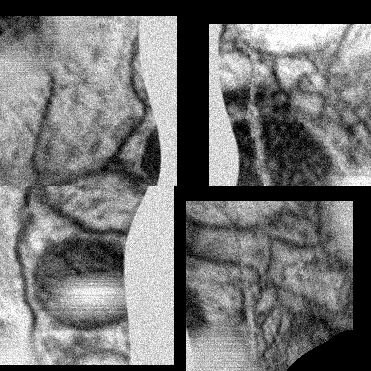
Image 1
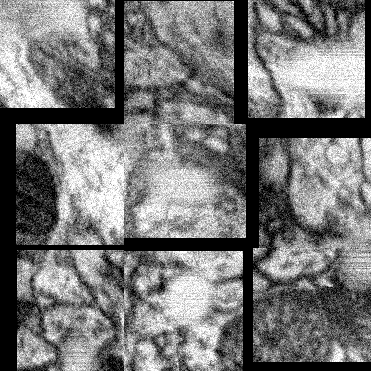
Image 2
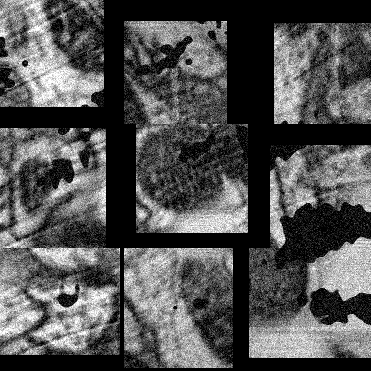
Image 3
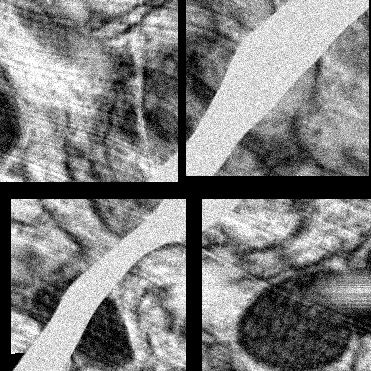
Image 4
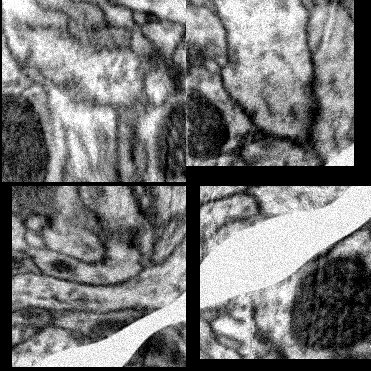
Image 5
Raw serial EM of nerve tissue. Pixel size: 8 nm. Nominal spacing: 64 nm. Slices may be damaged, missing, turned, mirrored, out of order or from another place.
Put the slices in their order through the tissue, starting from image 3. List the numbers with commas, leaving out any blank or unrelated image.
3, 2, 4, 5, 1

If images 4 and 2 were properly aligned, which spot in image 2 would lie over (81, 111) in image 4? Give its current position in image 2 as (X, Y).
(112, 185)

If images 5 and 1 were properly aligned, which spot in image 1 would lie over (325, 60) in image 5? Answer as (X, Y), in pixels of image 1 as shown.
(35, 105)

